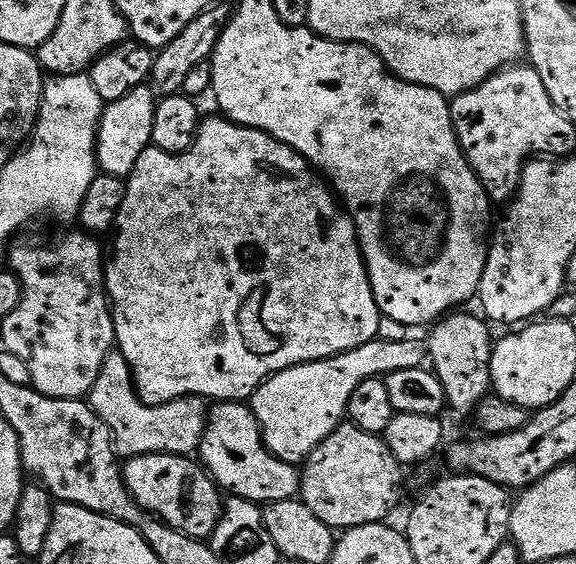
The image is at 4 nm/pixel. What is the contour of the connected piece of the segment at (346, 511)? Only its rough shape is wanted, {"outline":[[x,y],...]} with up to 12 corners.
{"outline":[[347,421],[301,467],[332,529],[384,522],[403,464]]}

